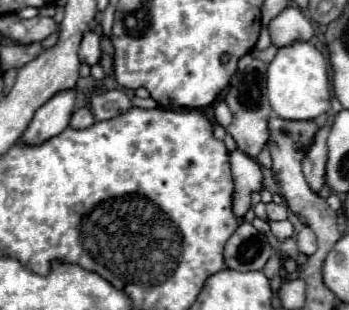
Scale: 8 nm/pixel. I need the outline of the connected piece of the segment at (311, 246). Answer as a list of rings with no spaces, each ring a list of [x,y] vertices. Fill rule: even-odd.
[[[305,226],[297,234],[297,246],[299,246],[299,252],[305,254],[305,256],[311,256],[317,250],[317,240],[315,240],[315,234],[313,234],[313,230],[309,226]]]

